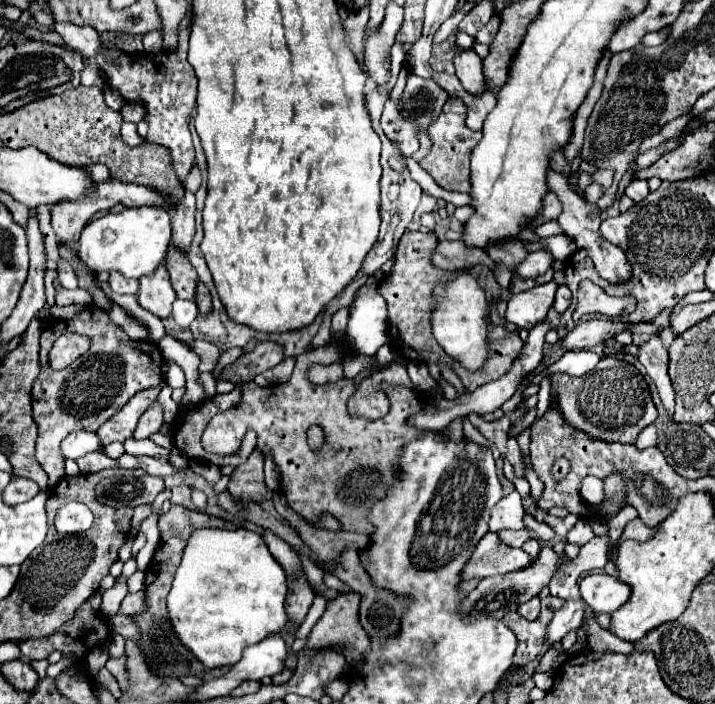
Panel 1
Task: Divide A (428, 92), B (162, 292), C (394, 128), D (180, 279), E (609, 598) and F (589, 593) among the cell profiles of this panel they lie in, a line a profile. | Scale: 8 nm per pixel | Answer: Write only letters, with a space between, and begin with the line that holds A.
A C
B
D
E F

